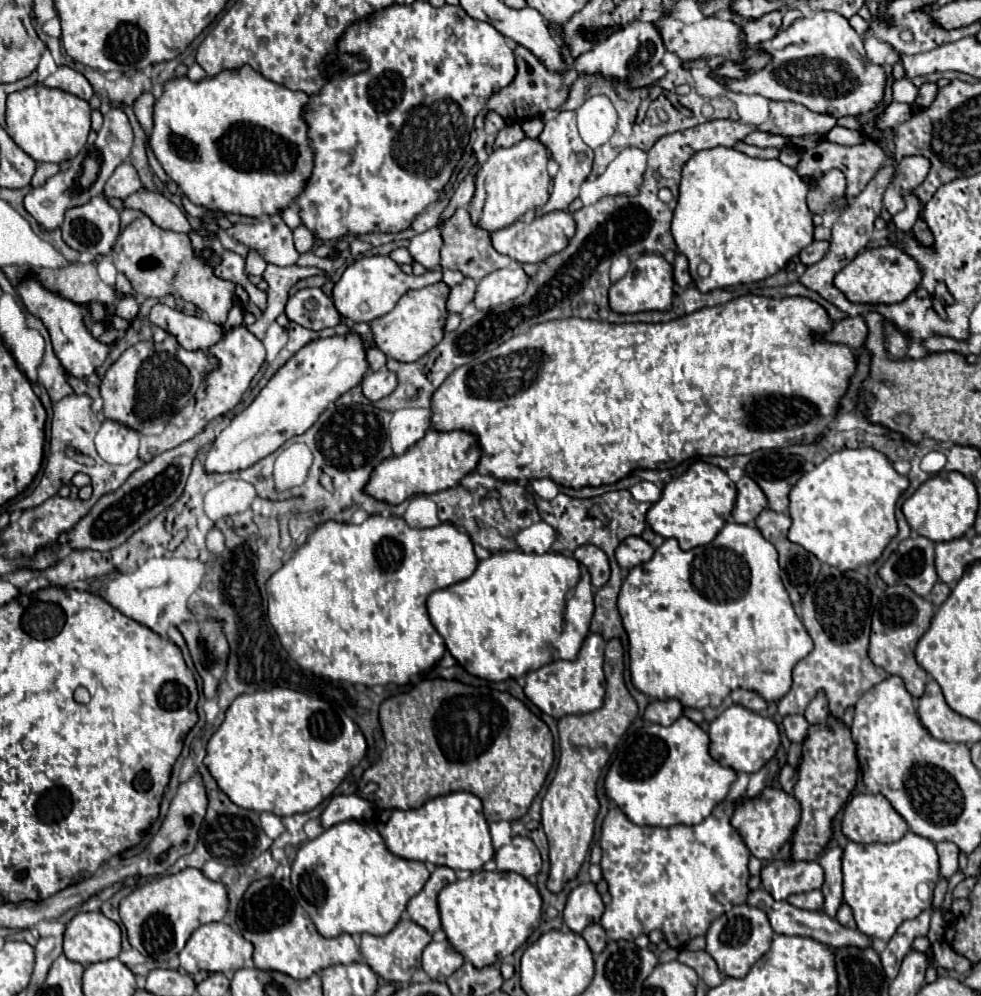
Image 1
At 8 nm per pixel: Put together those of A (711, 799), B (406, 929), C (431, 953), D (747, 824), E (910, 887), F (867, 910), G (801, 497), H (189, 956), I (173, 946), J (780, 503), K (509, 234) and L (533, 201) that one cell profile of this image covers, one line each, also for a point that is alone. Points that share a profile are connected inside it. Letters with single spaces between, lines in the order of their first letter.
A
B
C
D
E F
G
H
I
J
K
L

